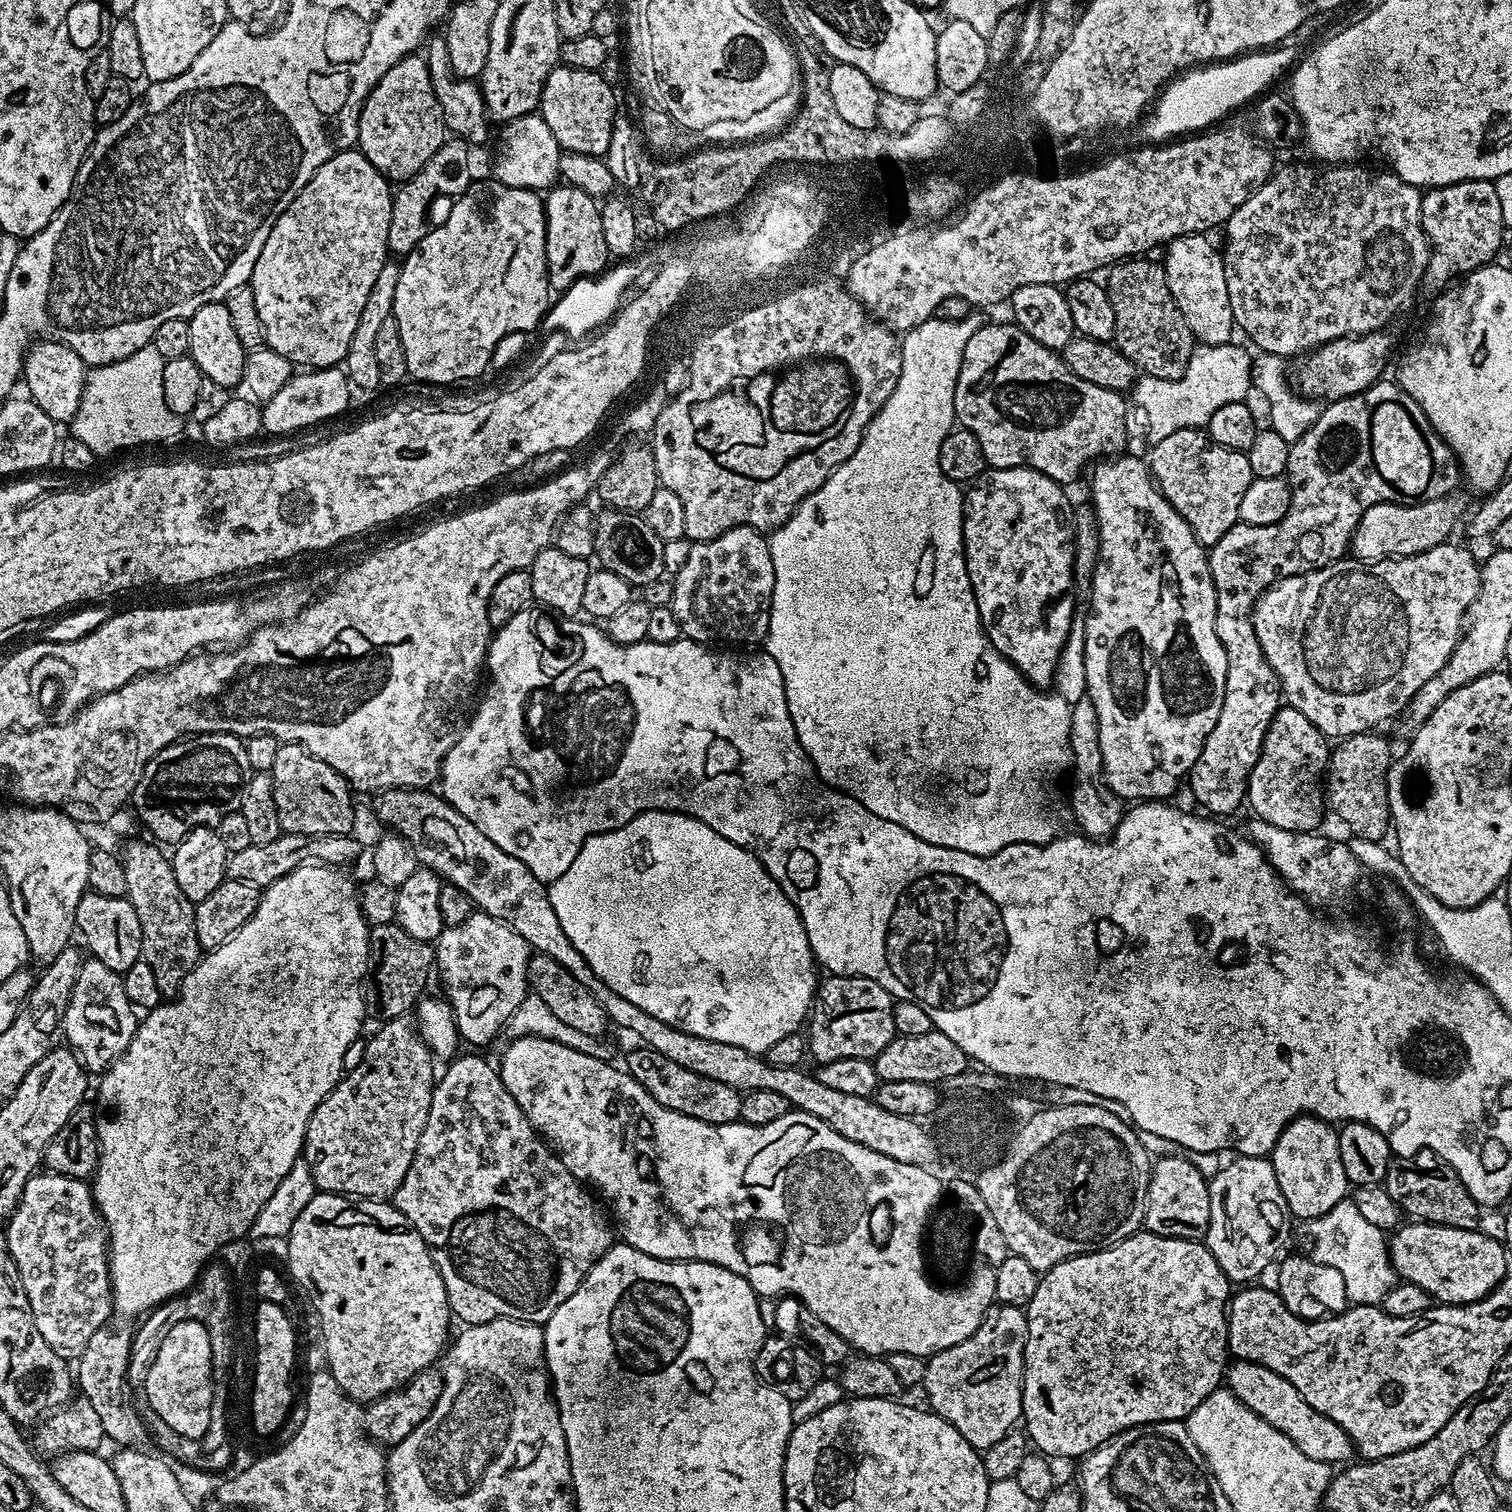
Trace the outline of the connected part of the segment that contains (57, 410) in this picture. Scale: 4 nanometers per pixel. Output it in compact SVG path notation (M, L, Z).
M41 339L33 343L24 357L23 383L28 383L27 395L40 407L41 413L52 420L71 422L76 417L83 398L86 377L84 359L69 344L59 339Z

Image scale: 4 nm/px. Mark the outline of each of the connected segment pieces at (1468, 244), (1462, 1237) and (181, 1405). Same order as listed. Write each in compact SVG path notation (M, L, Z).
M1470 179L1429 189L1421 197L1420 209L1423 230L1432 243L1429 252L1436 260L1480 260L1487 265L1496 258L1506 225L1495 181Z
M1420 1220L1417 1224L1404 1224L1390 1236L1392 1265L1401 1281L1417 1284L1432 1296L1433 1301L1445 1304L1473 1304L1484 1296L1489 1296L1509 1275L1510 1255L1501 1241L1488 1237L1475 1227L1455 1228L1452 1224L1427 1224Z
M183 1320L163 1336L155 1355L154 1365L146 1374L148 1407L157 1419L206 1418L212 1414L215 1392L212 1386L214 1341L204 1324L197 1320Z

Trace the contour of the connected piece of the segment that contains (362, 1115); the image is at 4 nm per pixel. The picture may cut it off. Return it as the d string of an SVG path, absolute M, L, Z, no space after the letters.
M331 1092L309 1119L302 1158L310 1166L321 1193L336 1192L348 1198L384 1202L394 1196L406 1178L418 1147L414 1142L418 1142L418 1137L412 1134L412 1102L348 1102L346 1098Z

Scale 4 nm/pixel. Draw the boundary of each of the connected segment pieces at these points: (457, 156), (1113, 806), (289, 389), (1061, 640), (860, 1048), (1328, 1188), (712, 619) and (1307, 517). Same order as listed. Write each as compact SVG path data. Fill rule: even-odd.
M448 138L437 151L436 154L413 177L405 180L395 189L392 197L393 210L390 217L390 232L388 240L389 253L397 254L398 257L404 258L408 253L412 252L419 244L419 240L428 233L430 222L428 222L428 207L435 202L439 196L450 196L449 198L457 198L463 195L473 184L474 175L472 175L472 152L467 140L459 138Z
M1074 726L1069 734L1070 750L1072 751L1070 781L1072 785L1068 788L1068 800L1072 803L1072 816L1080 826L1079 831L1089 838L1107 838L1111 836L1112 831L1118 826L1118 822L1124 817L1126 808L1120 797L1108 788L1107 783L1101 773L1103 764L1102 752L1099 750L1098 730L1094 726L1080 728Z
M341 367L313 369L304 373L293 375L274 397L265 401L262 408L262 430L266 434L288 434L334 418L347 408L352 386Z
M1016 467L993 471L992 478L983 479L980 483L967 489L964 497L964 558L969 574L969 580L975 595L977 608L979 610L980 621L989 624L987 637L994 645L996 651L1006 657L1019 671L1027 682L1037 688L1046 688L1053 683L1054 673L1058 664L1058 657L1064 647L1068 635L1075 621L1076 612L1076 592L1074 586L1074 562L1076 560L1076 538L1074 536L1074 526L1072 524L1072 506L1064 492L1065 487L1044 473L1036 469Z
M865 976L823 977L816 987L814 1001L806 1021L806 1045L812 1060L819 1062L824 1056L838 1058L860 1057L875 1059L879 1052L887 1051L890 1042L898 1035L898 1021L894 1018L894 998L884 987Z
M1307 1114L1293 1119L1272 1148L1270 1159L1279 1190L1295 1219L1318 1218L1347 1197L1350 1183L1342 1166L1338 1132L1325 1120Z
M737 526L713 540L693 543L689 557L671 581L673 584L670 607L674 618L678 618L680 623L681 637L705 646L759 645L765 639L770 624L774 578L769 537L763 531Z
M1324 454L1296 456L1296 472L1286 474L1286 478L1289 483L1294 484L1299 499L1293 499L1291 509L1270 526L1252 526L1238 521L1223 531L1218 536L1222 544L1214 542L1211 545L1211 549L1216 551L1216 562L1248 562L1248 574L1277 576L1279 580L1313 572L1317 567L1312 558L1318 558L1320 544L1316 528L1324 524L1334 524L1334 528L1350 528L1352 524L1358 524L1356 518L1362 518L1362 514L1366 514L1366 510L1376 504L1376 498L1364 499L1364 462L1360 454L1344 456L1342 472L1338 472L1342 458L1334 462L1334 468L1330 472L1326 472L1326 468L1322 468Z

